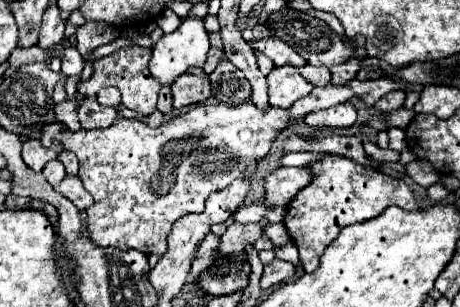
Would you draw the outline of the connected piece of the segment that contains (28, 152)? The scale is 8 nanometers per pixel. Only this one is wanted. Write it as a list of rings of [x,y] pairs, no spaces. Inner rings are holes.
[[[24,140],[22,144],[22,158],[26,166],[30,166],[34,172],[40,172],[56,156],[58,156],[58,148],[42,148],[38,140]]]

